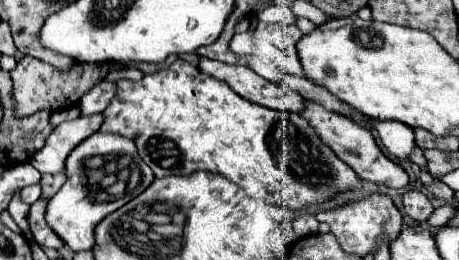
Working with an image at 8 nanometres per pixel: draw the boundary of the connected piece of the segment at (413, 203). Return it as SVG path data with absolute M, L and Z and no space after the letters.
M409 190L403 194L403 206L405 206L405 212L413 220L419 220L419 222L425 222L433 214L431 200L423 192L417 192L417 190Z

